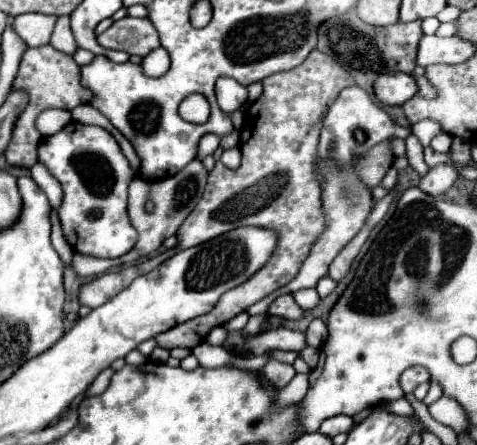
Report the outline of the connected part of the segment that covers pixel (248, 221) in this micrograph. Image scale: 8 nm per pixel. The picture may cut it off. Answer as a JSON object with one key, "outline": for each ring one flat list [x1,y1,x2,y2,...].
{"outline":[[314,49,302,65,292,71,274,73,266,77,262,85,262,97,254,105,250,105,246,113,244,131,240,137,240,169,232,171,220,161,216,163,212,173,208,175,208,185,200,203,184,221,186,225,178,229,176,237,180,249,188,249,236,227,258,225,262,229,278,233,278,245,268,259,268,265,258,269,258,273,244,281,244,285,224,293,210,313,156,335,154,339,160,347,192,349,206,339,212,327,224,325,234,315,246,311,262,297,286,285,298,273,302,261,310,251,310,245,324,229,320,183,314,173,316,145,328,107,344,87,352,85,352,75,342,69,334,57]]}

